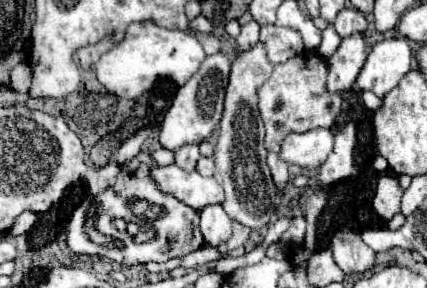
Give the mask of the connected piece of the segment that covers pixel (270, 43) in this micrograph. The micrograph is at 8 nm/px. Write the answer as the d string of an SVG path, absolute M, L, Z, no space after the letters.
M262 26L262 44L268 52L268 60L272 64L288 62L290 58L304 52L302 36L298 30L290 30L284 26Z

